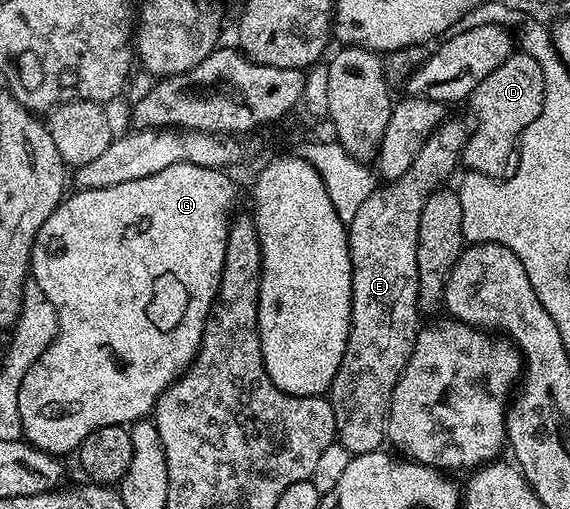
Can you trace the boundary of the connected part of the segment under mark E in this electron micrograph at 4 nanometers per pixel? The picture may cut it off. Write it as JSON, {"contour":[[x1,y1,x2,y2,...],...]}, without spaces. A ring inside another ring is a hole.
{"contour":[[443,118,434,134,424,141,420,153,408,165,408,169,399,179,387,182,386,187,379,186,370,194,368,201,360,205,356,217,348,225,350,237,350,260,352,261,352,309,350,310,350,332,340,369,332,381,328,398,334,414,334,434,337,442,350,451,351,456,363,455,379,450,387,442,386,418,390,412,392,393,396,381,400,381,408,357,412,357,414,343,420,330,420,312,418,309,418,274,416,273,416,245,420,229,420,213,424,201,443,186,442,183,459,166,462,150,468,134,467,124,458,119]]}

